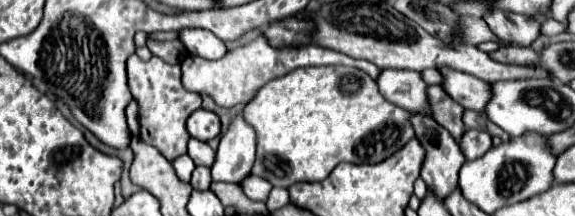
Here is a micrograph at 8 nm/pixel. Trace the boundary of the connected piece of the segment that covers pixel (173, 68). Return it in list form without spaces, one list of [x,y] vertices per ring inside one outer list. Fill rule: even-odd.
[[[136,53],[126,62],[128,86],[132,97],[139,105],[139,137],[141,141],[159,149],[159,153],[173,161],[179,155],[187,153],[189,133],[185,129],[187,117],[201,107],[201,95],[187,91],[181,81],[180,64],[171,65],[163,59],[152,56],[148,61],[142,61]]]

